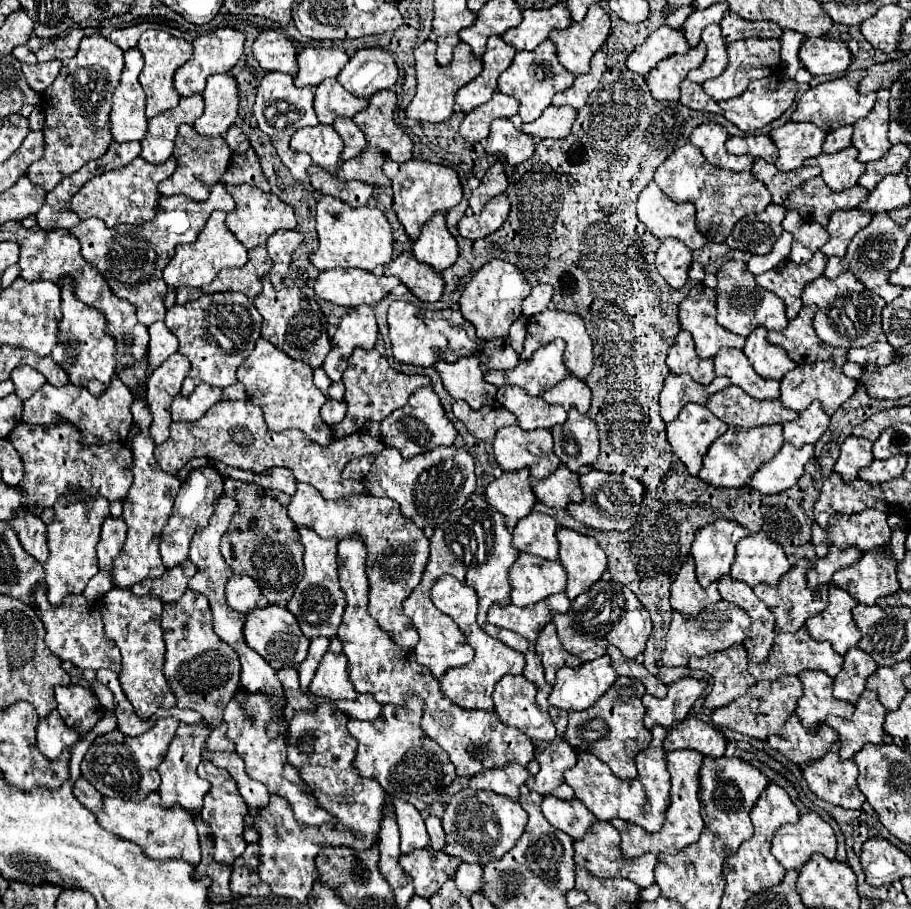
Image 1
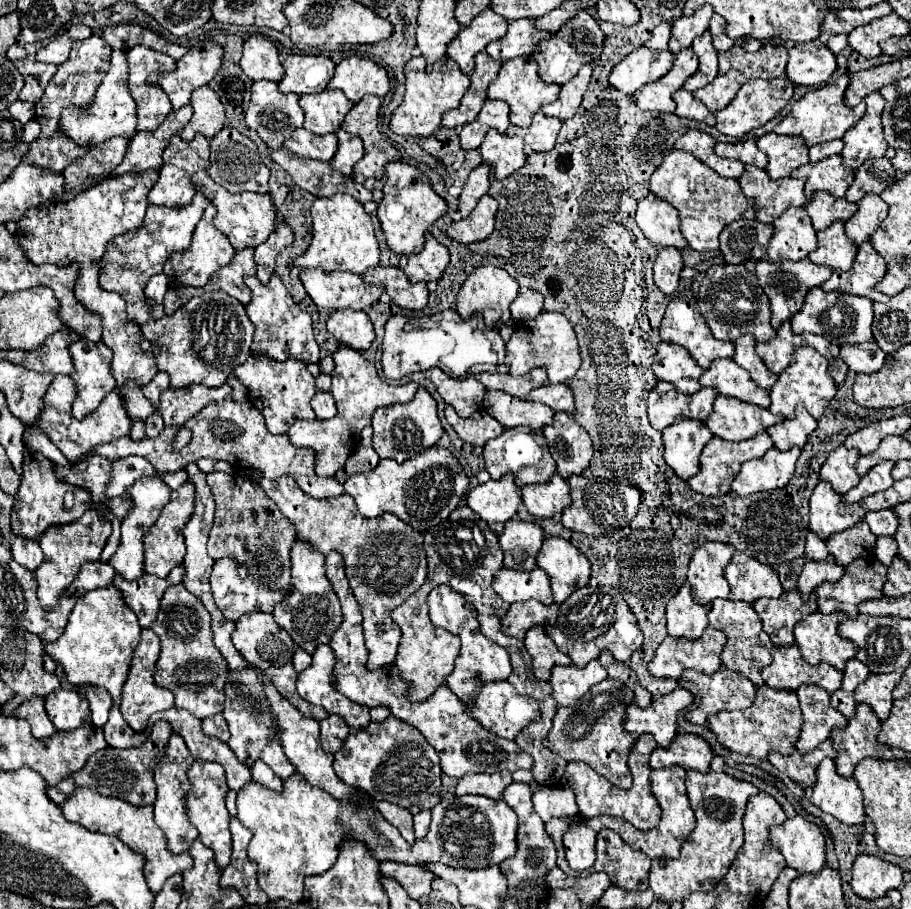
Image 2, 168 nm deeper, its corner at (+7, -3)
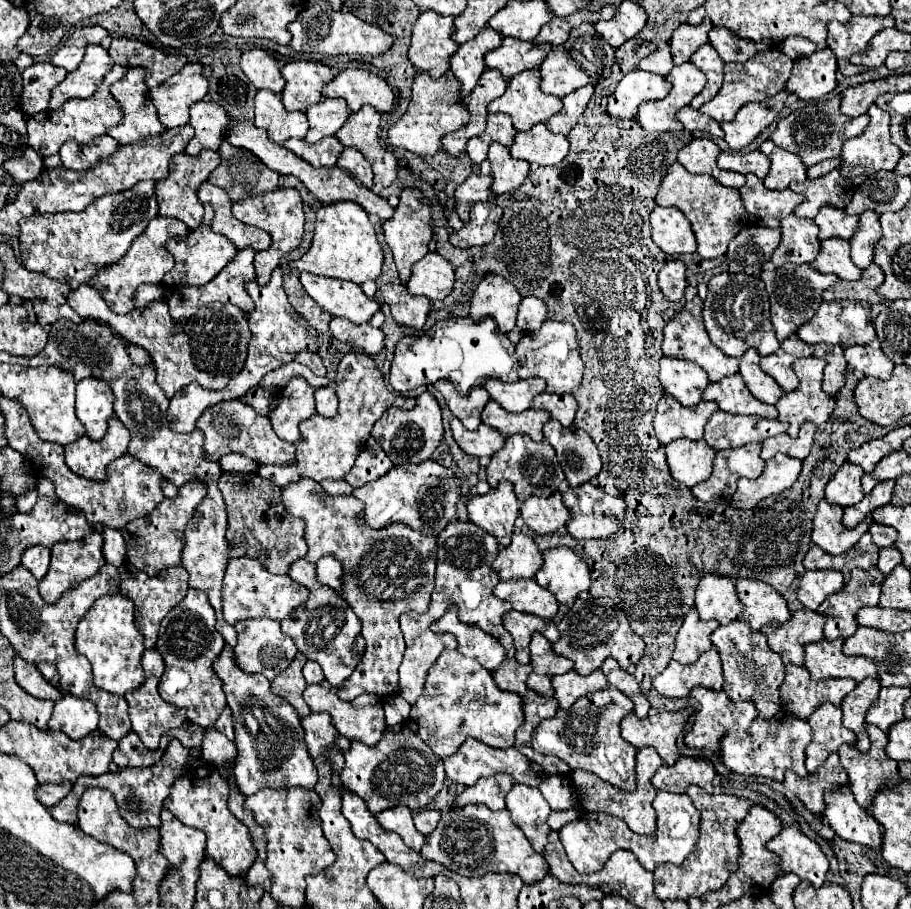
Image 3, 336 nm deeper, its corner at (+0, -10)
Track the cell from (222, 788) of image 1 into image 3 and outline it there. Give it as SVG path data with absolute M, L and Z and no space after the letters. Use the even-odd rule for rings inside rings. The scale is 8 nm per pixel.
M199 767L191 775L177 779L171 787L169 797L165 799L165 809L171 811L185 825L201 829L207 835L207 857L211 857L219 867L223 867L229 875L241 875L255 863L255 847L247 833L247 827L235 819L227 807L229 785L219 775L215 767Z

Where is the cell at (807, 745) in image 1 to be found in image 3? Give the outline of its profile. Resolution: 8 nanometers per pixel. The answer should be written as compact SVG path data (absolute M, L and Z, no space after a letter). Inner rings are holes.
M831 753L827 757L827 761L819 767L819 771L811 773L809 777L799 777L793 771L787 771L783 785L789 791L793 791L811 813L823 815L823 811L825 811L823 795L827 791L835 791L843 785L849 785L849 779L839 761L839 755Z

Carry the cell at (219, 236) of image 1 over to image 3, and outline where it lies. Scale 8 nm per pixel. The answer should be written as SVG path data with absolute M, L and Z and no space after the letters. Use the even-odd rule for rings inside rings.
M205 205L205 215L203 215L203 223L191 231L185 239L169 239L165 243L167 251L175 257L175 267L173 271L169 271L163 279L165 285L169 287L185 287L185 285L193 285L193 287L201 287L205 283L209 283L237 253L235 245L223 237L211 231L211 221L213 221L213 207Z

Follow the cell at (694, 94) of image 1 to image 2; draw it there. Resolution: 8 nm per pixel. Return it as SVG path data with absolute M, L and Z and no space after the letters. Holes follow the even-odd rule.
M680 88L674 92L674 102L676 102L676 114L678 116L684 116L684 118L694 118L694 120L702 120L706 122L708 126L714 126L714 114L704 106L700 104L700 100L696 100L692 96L692 92Z

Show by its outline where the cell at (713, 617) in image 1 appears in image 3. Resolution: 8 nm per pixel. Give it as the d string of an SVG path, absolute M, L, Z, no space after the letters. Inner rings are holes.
M717 649L703 653L697 663L693 665L681 665L677 661L671 661L667 669L653 679L655 689L659 695L669 699L681 699L687 697L693 687L707 687L713 691L721 691L723 687L723 671L721 671L721 659Z

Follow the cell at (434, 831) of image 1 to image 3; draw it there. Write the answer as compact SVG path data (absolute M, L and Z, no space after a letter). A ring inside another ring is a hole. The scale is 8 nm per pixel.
M435 809L421 811L421 813L415 815L415 827L417 827L417 831L421 831L423 835L429 835L429 833L437 827L439 819L441 819L441 813L435 811Z

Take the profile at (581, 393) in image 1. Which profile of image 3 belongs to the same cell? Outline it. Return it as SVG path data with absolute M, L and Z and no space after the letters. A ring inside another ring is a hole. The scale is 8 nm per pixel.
M539 393L533 403L533 409L545 409L551 413L553 419L557 419L563 427L571 427L575 413L577 413L577 401L573 395L549 395L549 393Z

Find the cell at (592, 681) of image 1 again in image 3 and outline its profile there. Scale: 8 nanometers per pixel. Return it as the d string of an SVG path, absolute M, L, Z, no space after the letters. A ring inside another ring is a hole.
M595 669L593 673L589 673L587 677L581 677L575 671L567 671L563 675L555 675L551 679L553 691L555 691L555 699L559 703L561 709L569 709L579 697L587 695L587 693L595 693L599 689L607 687L607 677L603 675L601 669Z

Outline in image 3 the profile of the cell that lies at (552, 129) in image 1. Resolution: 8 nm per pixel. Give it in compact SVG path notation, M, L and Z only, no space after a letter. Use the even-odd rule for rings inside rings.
M537 123L535 127L531 127L531 131L517 133L509 151L515 159L551 167L563 161L569 151L569 141L565 135L551 133L545 123Z

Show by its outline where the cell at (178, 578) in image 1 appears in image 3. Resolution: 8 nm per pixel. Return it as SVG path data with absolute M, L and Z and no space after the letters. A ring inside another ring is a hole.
M123 563L119 567L119 575L121 575L121 595L135 603L135 625L145 637L145 649L153 649L155 641L157 641L161 619L175 605L179 605L183 601L183 597L187 595L187 589L189 589L187 587L187 571L183 567L169 567L169 569L159 571L159 575L155 575L155 577L149 577L143 571L139 571L137 567Z

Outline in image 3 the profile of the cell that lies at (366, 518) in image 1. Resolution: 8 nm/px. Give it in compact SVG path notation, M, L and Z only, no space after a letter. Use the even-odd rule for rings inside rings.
M301 479L297 483L283 487L283 503L291 515L301 517L307 523L305 541L307 541L309 551L307 551L305 559L311 563L317 563L323 555L333 555L335 559L341 561L341 565L343 565L341 599L345 599L353 607L355 615L363 623L361 635L367 641L367 649L365 649L365 655L363 655L361 663L357 665L355 673L337 691L339 699L351 701L363 693L373 693L379 697L399 693L397 669L399 669L399 663L401 663L401 657L405 651L405 641L403 641L403 635L399 629L399 615L405 611L423 613L429 607L431 591L433 591L433 579L435 579L435 563L437 563L437 539L431 535L423 535L419 531L413 531L411 527L407 527L403 523L395 523L395 525L389 525L385 529L375 531L367 523L363 523L363 519L357 517L363 511L363 503L359 499L355 499L353 495L349 495L349 497L327 495L323 491L323 487L313 479Z

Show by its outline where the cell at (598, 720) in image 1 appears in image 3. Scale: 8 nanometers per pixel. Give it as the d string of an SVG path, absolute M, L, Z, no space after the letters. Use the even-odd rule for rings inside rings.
M605 687L603 691L591 693L581 697L573 703L571 709L563 711L559 709L555 717L543 719L537 729L533 731L531 747L539 753L555 755L563 759L573 771L585 769L591 771L597 765L597 777L623 789L633 791L635 789L635 755L637 749L631 747L631 743L623 741L619 733L621 719L633 711L633 701L623 695L615 687ZM579 765L579 767L577 767Z

